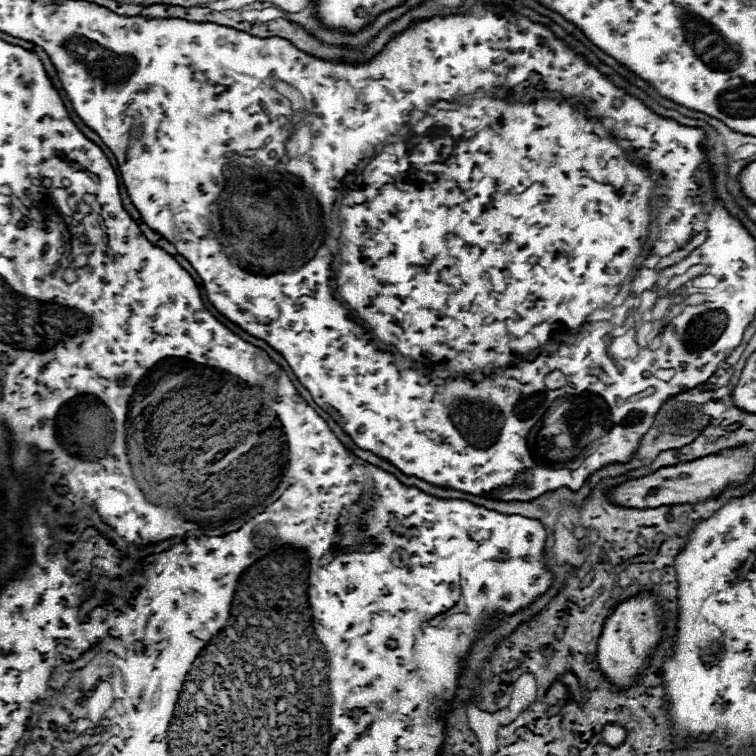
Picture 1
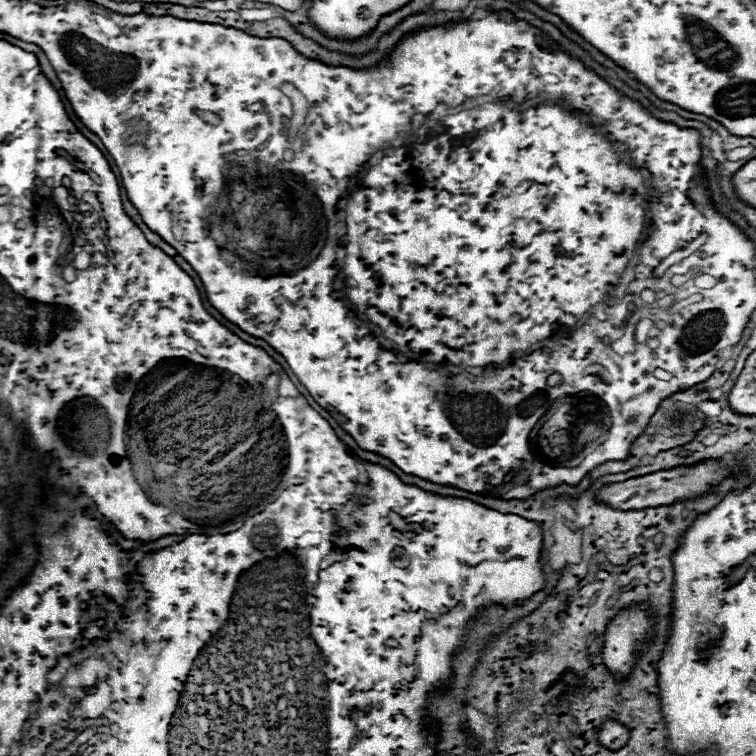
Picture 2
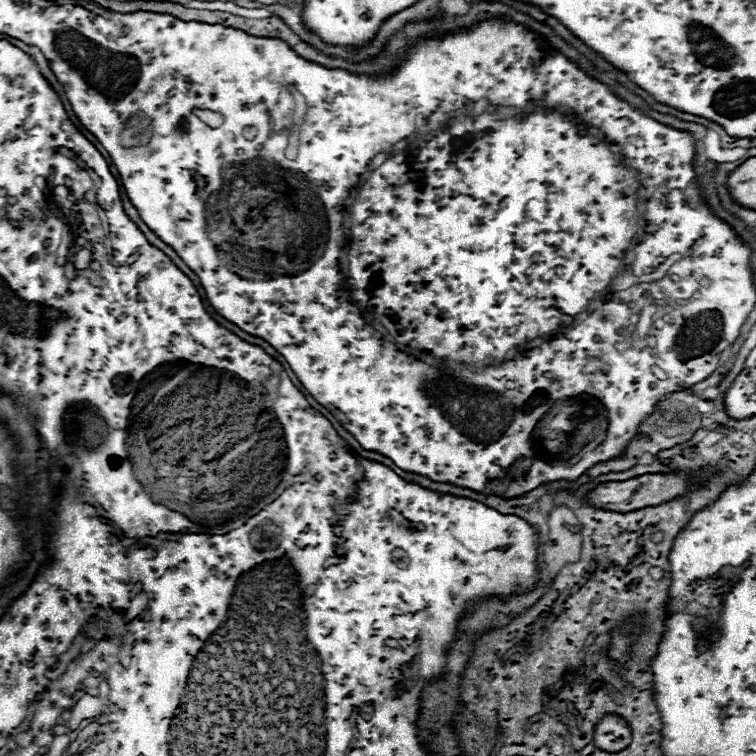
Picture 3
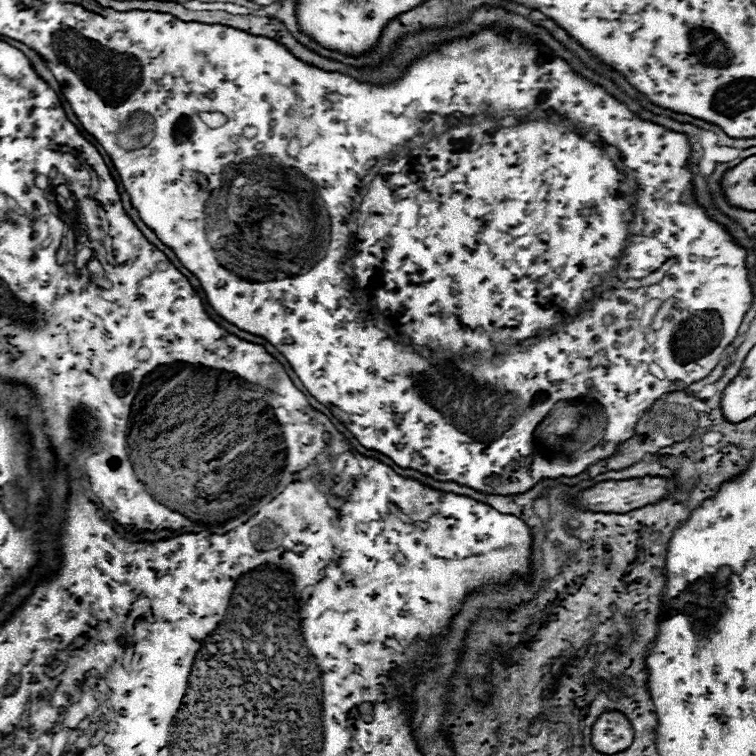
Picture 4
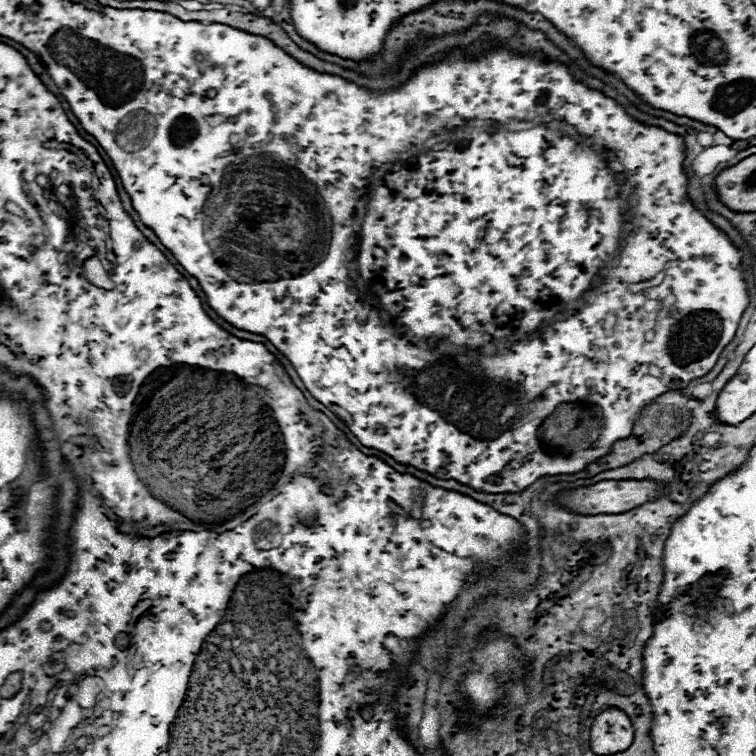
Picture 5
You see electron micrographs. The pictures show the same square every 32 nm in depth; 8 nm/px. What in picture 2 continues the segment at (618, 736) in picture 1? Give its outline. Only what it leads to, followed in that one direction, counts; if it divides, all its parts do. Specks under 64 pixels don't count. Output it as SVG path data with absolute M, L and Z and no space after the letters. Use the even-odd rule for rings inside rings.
M607 720L600 727L598 741L610 750L619 750L628 743L629 734L629 729L620 722Z

